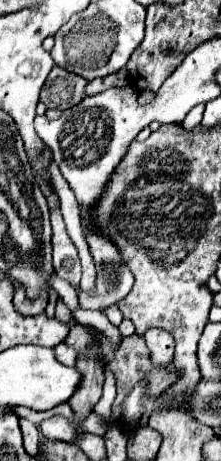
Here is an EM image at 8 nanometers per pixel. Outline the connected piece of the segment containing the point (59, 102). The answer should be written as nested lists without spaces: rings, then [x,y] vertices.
[[[54,66],[40,94],[40,102],[48,108],[68,110],[84,98],[86,80],[78,74],[72,74],[60,66]]]

